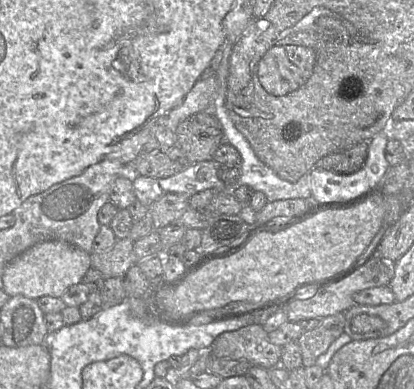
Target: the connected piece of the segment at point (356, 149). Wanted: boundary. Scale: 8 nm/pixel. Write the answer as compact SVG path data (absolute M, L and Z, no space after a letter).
M361 141L345 150L319 159L315 167L338 174L353 174L361 169L368 155L369 141Z

